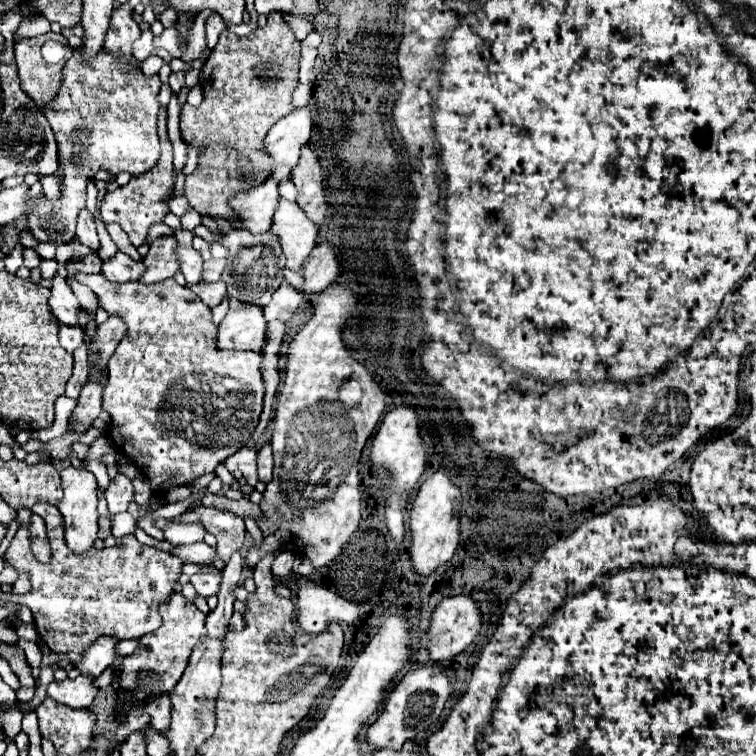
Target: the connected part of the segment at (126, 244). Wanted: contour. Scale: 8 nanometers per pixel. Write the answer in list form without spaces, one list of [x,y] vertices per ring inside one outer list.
[[[106,224],[106,230],[108,230],[108,234],[110,234],[110,238],[114,240],[114,244],[116,244],[116,248],[118,248],[118,252],[124,252],[124,254],[128,254],[132,260],[142,260],[142,256],[138,254],[138,250],[130,244],[130,240],[128,240],[128,236],[126,236],[126,232],[118,226],[118,224]]]

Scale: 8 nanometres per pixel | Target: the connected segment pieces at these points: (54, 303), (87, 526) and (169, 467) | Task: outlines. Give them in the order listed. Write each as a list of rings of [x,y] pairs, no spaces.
[[[58,274],[52,278],[52,286],[50,286],[50,298],[48,298],[50,310],[54,312],[56,320],[60,320],[66,326],[78,326],[76,314],[78,314],[78,300],[74,296],[74,292],[70,290],[68,282],[64,278],[60,278]]]
[[[66,468],[60,472],[60,480],[62,480],[62,490],[64,490],[64,498],[58,504],[60,516],[64,520],[64,536],[66,536],[66,546],[74,552],[74,554],[82,554],[88,552],[94,546],[94,540],[98,538],[98,512],[96,512],[96,478],[92,472],[82,470],[82,468]]]
[[[79,272],[75,278],[98,294],[100,306],[110,316],[118,316],[126,324],[126,336],[108,362],[108,384],[102,394],[102,408],[112,416],[108,428],[110,440],[142,474],[146,474],[152,490],[164,492],[172,486],[190,484],[214,472],[226,456],[248,444],[258,426],[264,396],[264,382],[260,376],[262,358],[258,352],[220,350],[210,308],[204,306],[192,290],[176,284],[172,278],[158,284],[114,284],[101,273]]]

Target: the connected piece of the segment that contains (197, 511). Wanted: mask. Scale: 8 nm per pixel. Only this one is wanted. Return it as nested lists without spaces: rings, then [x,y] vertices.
[[[198,506],[194,510],[188,510],[178,516],[178,522],[198,522],[206,528],[206,532],[214,534],[218,544],[218,558],[226,562],[236,550],[244,546],[246,540],[246,528],[244,520],[232,512],[224,512],[218,508]]]

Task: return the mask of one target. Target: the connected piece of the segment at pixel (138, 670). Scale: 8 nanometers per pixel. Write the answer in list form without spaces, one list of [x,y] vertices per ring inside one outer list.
[[[180,592],[170,594],[170,600],[166,600],[166,604],[162,604],[160,608],[160,616],[162,626],[138,638],[138,648],[130,656],[126,656],[116,670],[116,684],[128,694],[136,692],[144,694],[144,698],[170,694],[174,690],[174,684],[180,680],[194,646],[206,633],[206,616]]]

